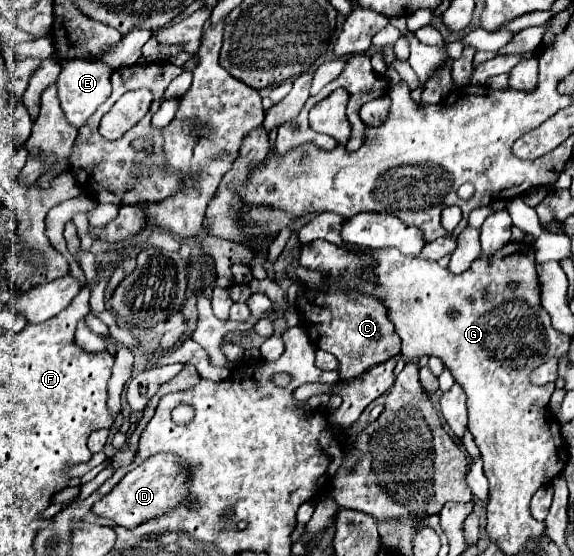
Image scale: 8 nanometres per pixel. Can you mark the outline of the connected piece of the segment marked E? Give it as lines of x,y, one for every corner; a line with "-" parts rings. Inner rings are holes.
64,61
62,63
62,73
58,75
58,101
62,105
64,117
80,129
86,125
90,115
108,99
110,95
110,67
102,65
100,61

